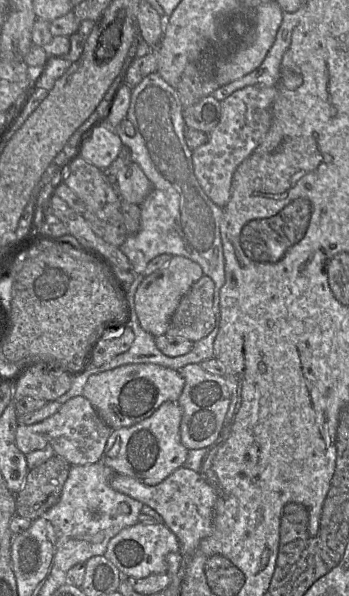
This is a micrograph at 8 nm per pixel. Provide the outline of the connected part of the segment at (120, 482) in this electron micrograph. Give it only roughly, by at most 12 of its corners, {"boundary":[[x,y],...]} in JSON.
{"boundary":[[182,466],[157,485],[114,475],[193,555],[213,530],[217,495]]}

